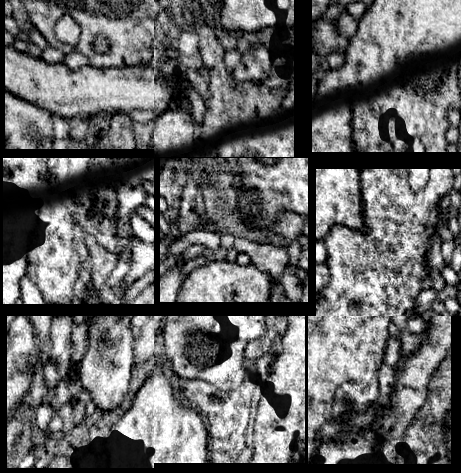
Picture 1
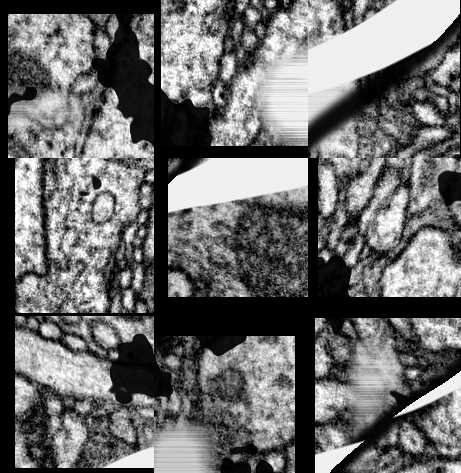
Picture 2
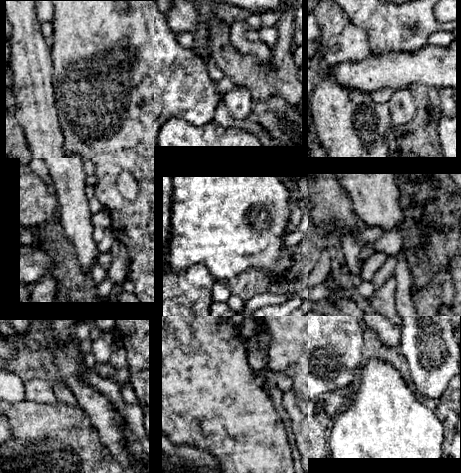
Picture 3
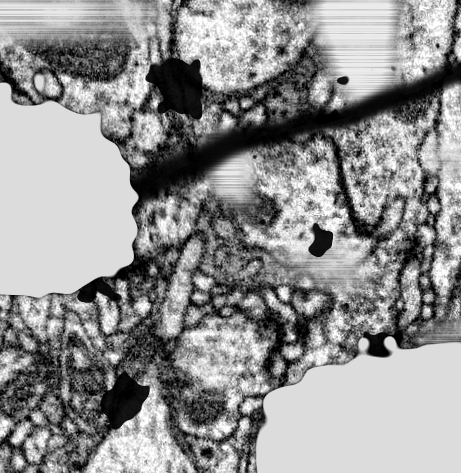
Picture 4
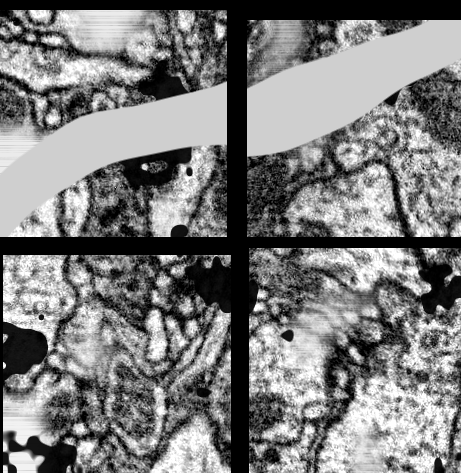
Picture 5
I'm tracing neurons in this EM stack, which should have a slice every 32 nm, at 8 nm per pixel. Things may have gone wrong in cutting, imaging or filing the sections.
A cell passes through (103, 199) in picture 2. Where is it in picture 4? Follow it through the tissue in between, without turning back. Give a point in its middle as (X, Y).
(294, 206)

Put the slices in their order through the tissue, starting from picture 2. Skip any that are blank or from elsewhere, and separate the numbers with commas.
2, 1, 3, 5, 4

